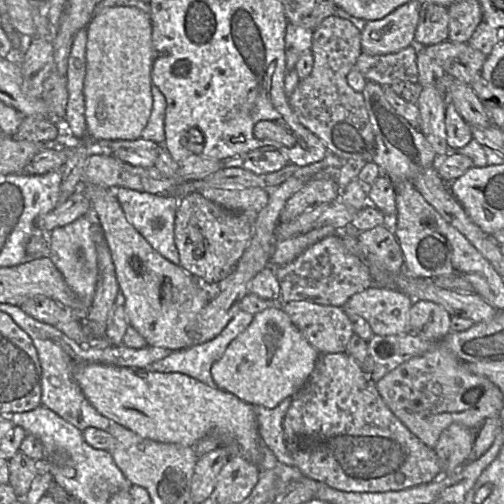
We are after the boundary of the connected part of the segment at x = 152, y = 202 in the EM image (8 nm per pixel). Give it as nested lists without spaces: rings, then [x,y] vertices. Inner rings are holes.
[[[129,188],[113,190],[126,219],[145,238],[145,240],[164,258],[175,265],[180,265],[180,257],[175,245],[174,227],[181,197],[172,194],[151,194]]]

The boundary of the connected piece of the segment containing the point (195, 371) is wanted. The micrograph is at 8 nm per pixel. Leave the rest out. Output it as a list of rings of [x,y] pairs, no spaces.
[[[239,311],[212,340],[173,351],[166,358],[153,362],[146,368],[160,373],[184,374],[212,388],[218,388],[211,376],[211,368],[222,357],[229,344],[251,324],[253,317],[252,314]]]

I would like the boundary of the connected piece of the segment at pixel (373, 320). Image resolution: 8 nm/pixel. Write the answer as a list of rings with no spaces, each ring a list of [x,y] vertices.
[[[372,285],[371,287],[351,296],[342,306],[342,309],[347,315],[357,314],[364,318],[369,323],[375,335],[399,335],[411,333],[409,313],[412,303],[413,300],[400,291]]]

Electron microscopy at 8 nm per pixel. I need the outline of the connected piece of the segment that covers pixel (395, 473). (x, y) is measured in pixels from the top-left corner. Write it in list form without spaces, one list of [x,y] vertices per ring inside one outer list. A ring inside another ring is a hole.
[[[347,352],[320,354],[307,381],[293,396],[283,420],[287,449],[305,477],[345,492],[399,491],[442,476],[435,449],[415,436],[390,410],[361,364]]]

